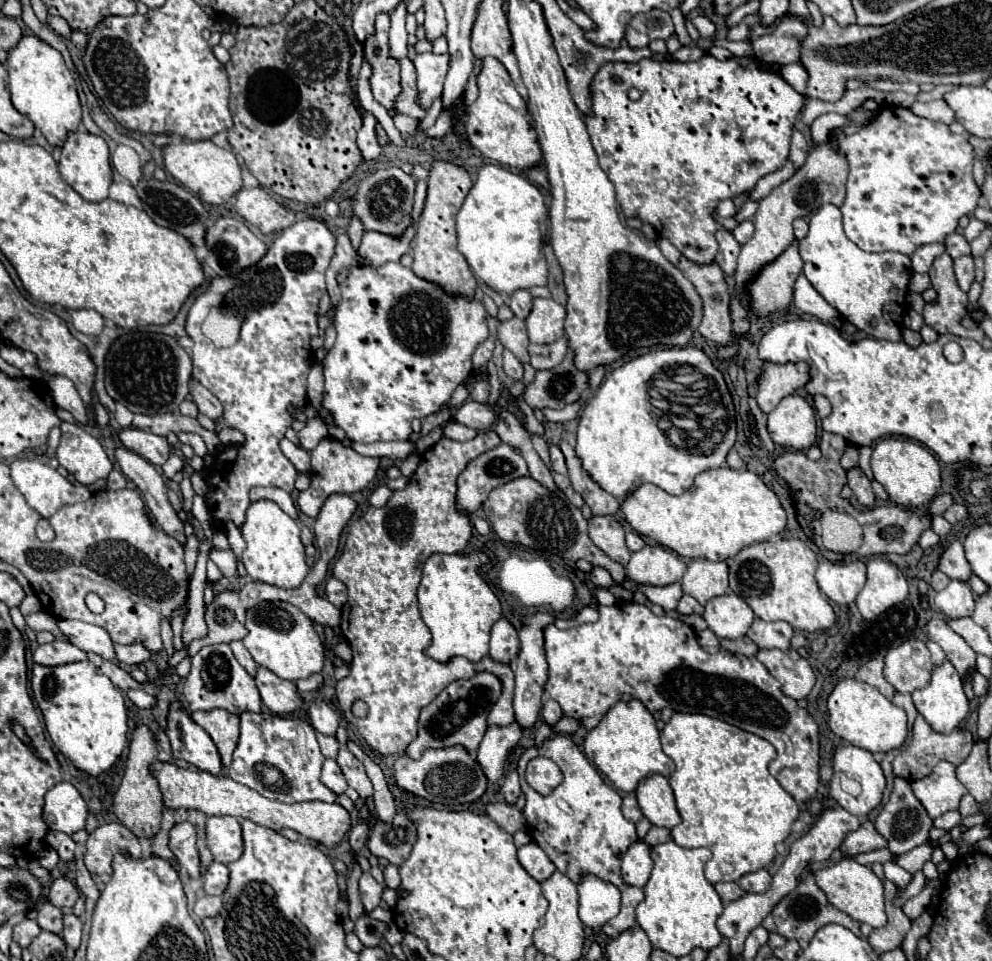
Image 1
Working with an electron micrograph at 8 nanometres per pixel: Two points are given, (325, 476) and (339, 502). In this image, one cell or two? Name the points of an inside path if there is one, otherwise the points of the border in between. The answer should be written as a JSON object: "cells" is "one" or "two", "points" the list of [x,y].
{"cells":"two","points":[[315,518],[320,514],[322,505],[324,505],[330,495],[347,492],[348,495],[354,496]]}

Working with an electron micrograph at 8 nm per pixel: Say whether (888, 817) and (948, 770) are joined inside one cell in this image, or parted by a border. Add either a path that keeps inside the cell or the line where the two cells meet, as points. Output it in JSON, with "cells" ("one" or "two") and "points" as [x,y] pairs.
{"cells":"two","points":[[911,782],[914,795],[924,805],[924,809],[926,809],[928,815],[933,820]]}

